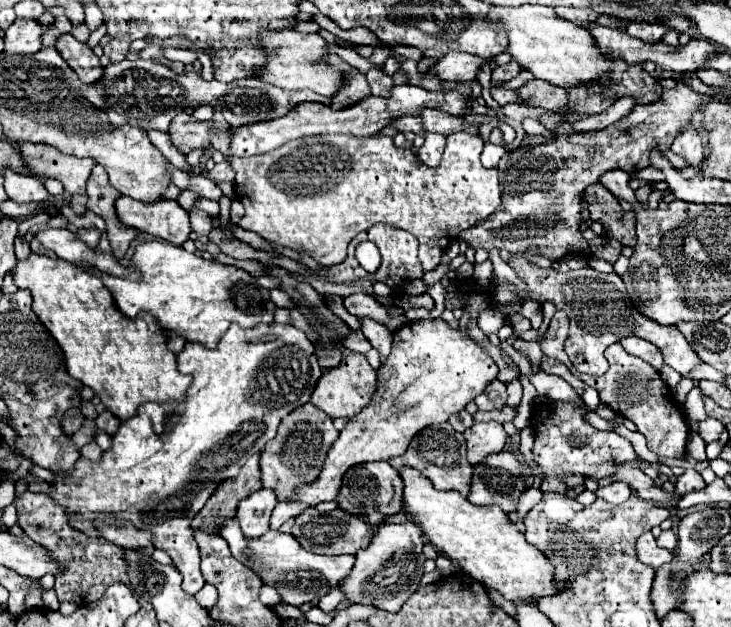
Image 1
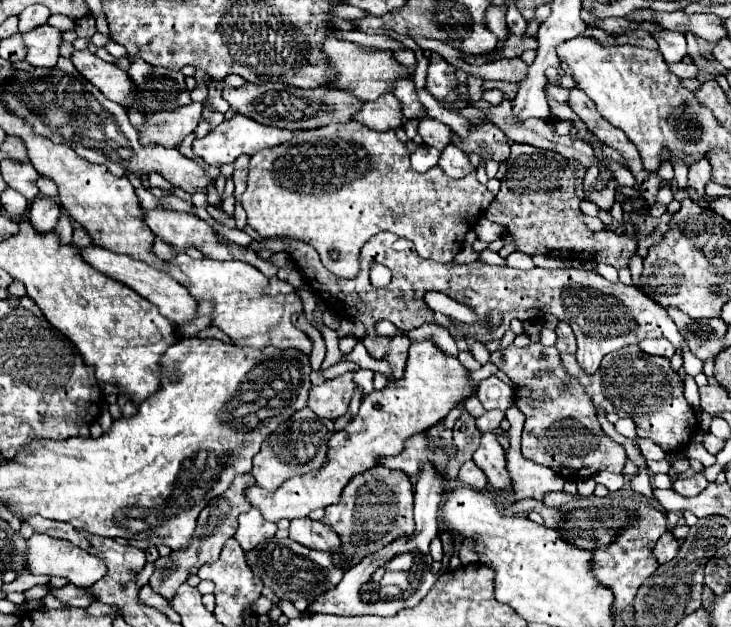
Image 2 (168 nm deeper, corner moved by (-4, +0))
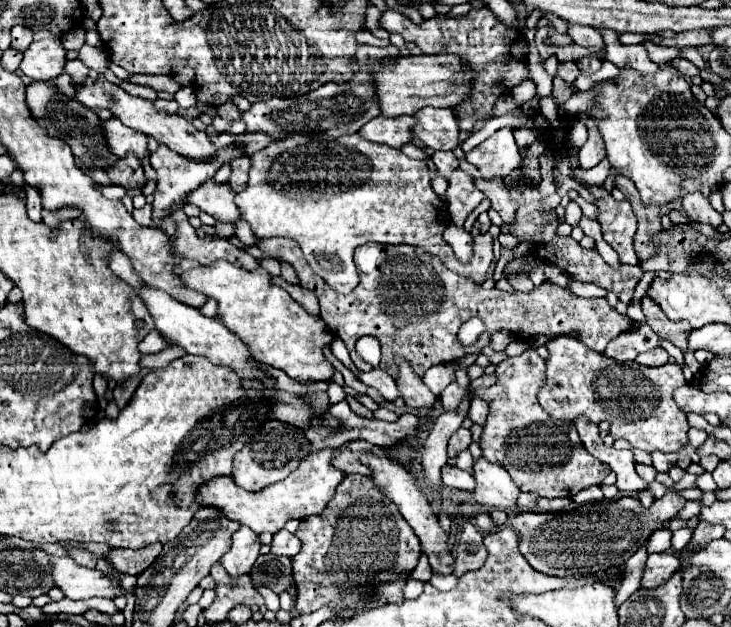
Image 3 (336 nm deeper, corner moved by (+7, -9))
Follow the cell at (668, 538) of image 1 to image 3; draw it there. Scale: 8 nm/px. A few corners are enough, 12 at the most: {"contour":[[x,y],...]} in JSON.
{"contour":[[689,527],[673,531],[673,549],[681,551],[691,541],[693,529]]}

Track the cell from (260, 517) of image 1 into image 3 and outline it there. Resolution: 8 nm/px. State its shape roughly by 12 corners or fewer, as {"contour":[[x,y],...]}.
{"contour":[[249,527],[233,535],[221,557],[229,575],[249,575],[259,557],[259,539]]}

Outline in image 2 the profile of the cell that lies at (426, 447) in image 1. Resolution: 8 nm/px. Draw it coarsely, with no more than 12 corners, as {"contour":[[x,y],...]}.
{"contour":[[454,408],[436,426],[408,438],[382,464],[416,476],[426,462],[446,478],[454,456]]}

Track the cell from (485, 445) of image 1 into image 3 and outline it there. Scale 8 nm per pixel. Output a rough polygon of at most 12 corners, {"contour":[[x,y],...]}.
{"contour":[[473,465],[479,505],[511,511],[521,491],[503,467]]}

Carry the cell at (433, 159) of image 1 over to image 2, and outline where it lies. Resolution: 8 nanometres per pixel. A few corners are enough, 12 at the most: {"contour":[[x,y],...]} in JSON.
{"contour":[[448,144],[438,166],[452,178],[472,172],[466,154]]}

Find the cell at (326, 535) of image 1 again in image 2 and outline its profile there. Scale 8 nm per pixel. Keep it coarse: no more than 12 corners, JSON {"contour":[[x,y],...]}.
{"contour":[[308,516],[290,522],[290,538],[312,550],[338,550],[340,536]]}

